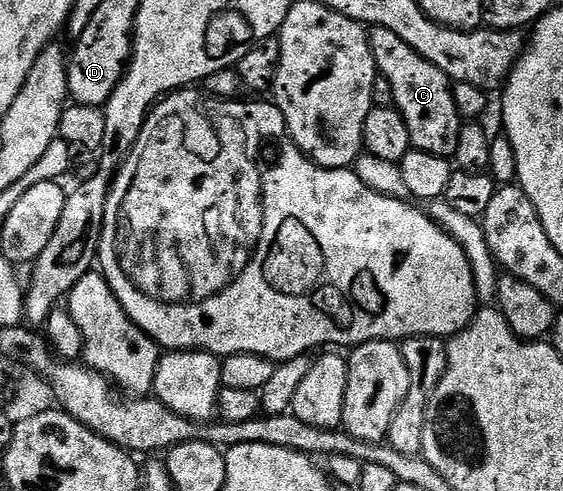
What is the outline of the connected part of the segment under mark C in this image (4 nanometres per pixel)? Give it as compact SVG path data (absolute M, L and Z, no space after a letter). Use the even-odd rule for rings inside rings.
M374 27L368 29L368 34L378 73L391 82L394 105L399 114L403 114L403 122L407 122L407 134L411 134L413 147L427 154L452 158L455 146L459 146L459 130L463 121L455 106L449 76L443 74L439 66L427 62L423 54L411 50L411 46L407 46L399 34Z

